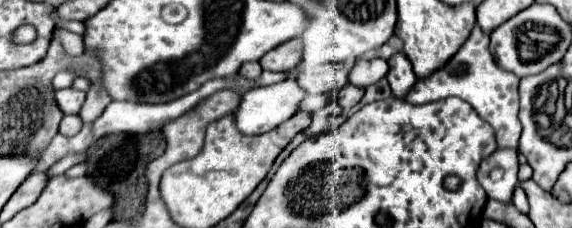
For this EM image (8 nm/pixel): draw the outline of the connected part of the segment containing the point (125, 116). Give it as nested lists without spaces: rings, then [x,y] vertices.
[[[262,71],[260,79],[256,79],[256,83],[248,83],[248,79],[242,79],[242,75],[232,75],[232,79],[212,79],[208,83],[204,83],[198,91],[194,93],[188,93],[172,103],[132,103],[132,101],[112,101],[106,111],[94,121],[94,135],[96,137],[104,137],[104,135],[110,135],[110,133],[150,133],[150,131],[160,131],[164,127],[164,123],[170,123],[172,119],[178,119],[180,115],[188,113],[200,99],[206,99],[208,95],[216,93],[216,91],[222,91],[222,89],[232,89],[232,91],[238,91],[240,95],[254,89],[254,87],[260,87],[260,85],[272,85],[272,83],[280,83],[280,81],[286,81],[290,79],[292,75],[290,73],[272,73],[272,71]]]

